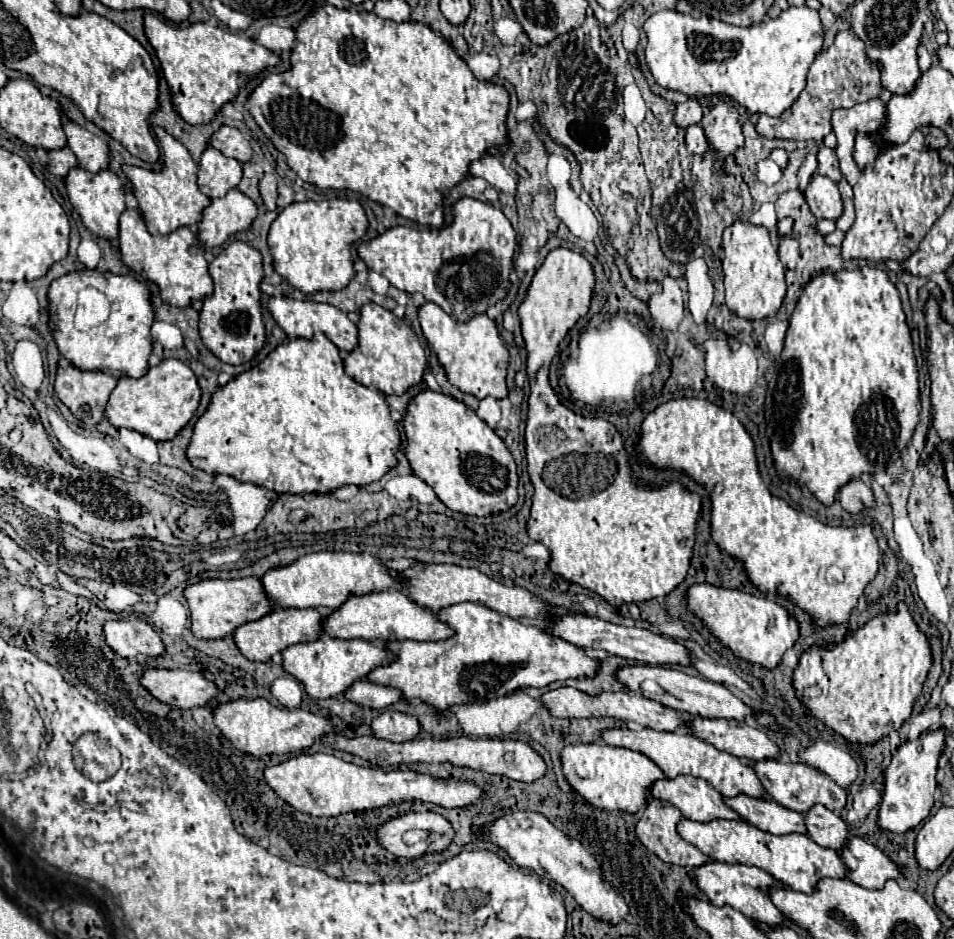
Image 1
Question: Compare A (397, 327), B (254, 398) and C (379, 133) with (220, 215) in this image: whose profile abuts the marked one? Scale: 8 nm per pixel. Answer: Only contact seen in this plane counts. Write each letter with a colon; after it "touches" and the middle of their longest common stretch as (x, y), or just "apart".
A: apart
B: apart
C: apart

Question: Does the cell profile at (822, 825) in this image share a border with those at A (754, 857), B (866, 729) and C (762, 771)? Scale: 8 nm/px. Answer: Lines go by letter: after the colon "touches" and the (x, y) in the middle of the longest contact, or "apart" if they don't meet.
A: touches (821, 845)
B: apart
C: touches (824, 807)

